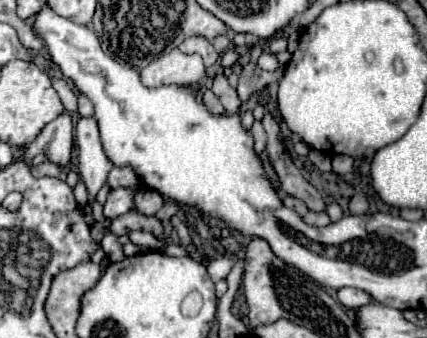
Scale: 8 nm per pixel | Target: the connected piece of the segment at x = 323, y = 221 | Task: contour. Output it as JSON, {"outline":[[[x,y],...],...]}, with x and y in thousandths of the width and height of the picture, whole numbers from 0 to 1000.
{"outline":[[[721,627],[721,633],[712,639],[712,657],[726,663],[726,669],[754,675],[754,669],[768,669],[768,663],[773,663],[773,645],[768,645],[763,627]]]}

